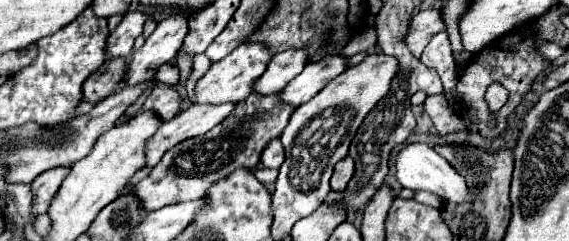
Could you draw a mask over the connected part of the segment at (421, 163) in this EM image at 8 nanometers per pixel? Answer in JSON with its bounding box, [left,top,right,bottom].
[395,144,471,202]

